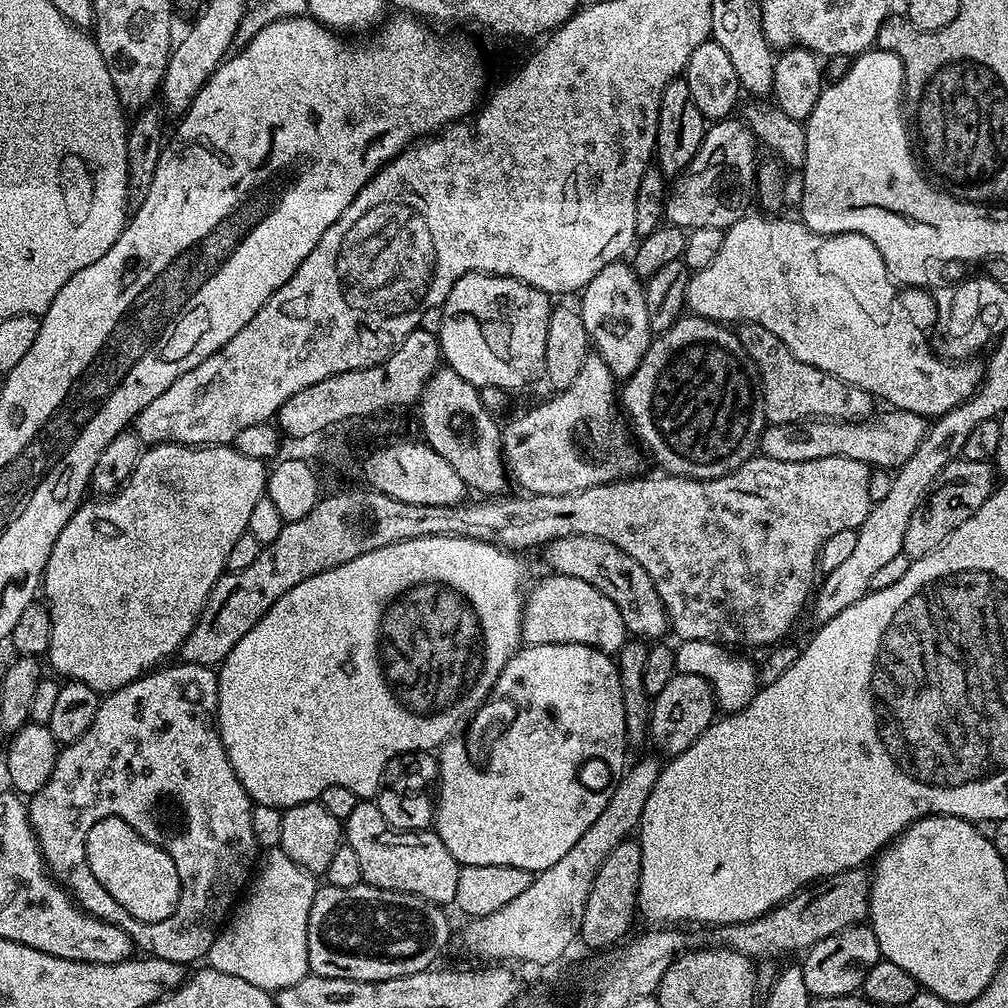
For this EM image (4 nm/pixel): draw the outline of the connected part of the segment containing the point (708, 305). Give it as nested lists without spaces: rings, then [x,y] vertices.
[[[776,214],[760,215],[764,216],[746,215],[738,222],[734,222],[734,226],[725,228],[722,247],[718,249],[718,254],[711,260],[710,266],[697,268],[689,275],[686,308],[691,315],[703,316],[705,320],[727,322],[732,326],[742,324],[766,326],[766,330],[770,330],[770,334],[774,334],[774,338],[778,338],[782,342],[782,346],[786,346],[786,350],[790,350],[790,354],[794,354],[794,358],[798,358],[798,362],[818,366],[818,370],[826,370],[826,374],[834,374],[845,384],[853,384],[866,390],[877,401],[885,400],[888,403],[885,405],[901,408],[925,418],[945,416],[950,410],[954,410],[976,393],[982,379],[981,365],[972,364],[976,362],[953,362],[944,359],[943,356],[936,355],[926,336],[924,340],[924,332],[920,329],[919,322],[916,321],[935,321],[936,303],[932,301],[932,296],[923,288],[897,286],[892,277],[888,275],[888,268],[884,265],[882,254],[878,254],[878,246],[874,246],[874,242],[870,242],[870,238],[857,232],[840,232],[836,236],[823,236],[810,230],[799,219],[779,220],[781,217]]]

